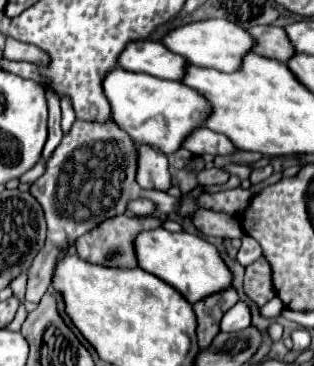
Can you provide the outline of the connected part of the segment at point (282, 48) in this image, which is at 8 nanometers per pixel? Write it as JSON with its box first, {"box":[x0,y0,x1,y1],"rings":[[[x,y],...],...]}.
{"box":[249,26,295,62],"rings":[[[255,26],[255,28],[249,28],[249,32],[257,40],[253,52],[257,52],[259,56],[275,58],[279,62],[287,62],[295,54],[295,50],[293,50],[293,46],[291,46],[283,28]]]}

